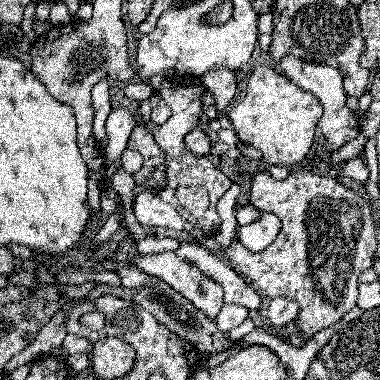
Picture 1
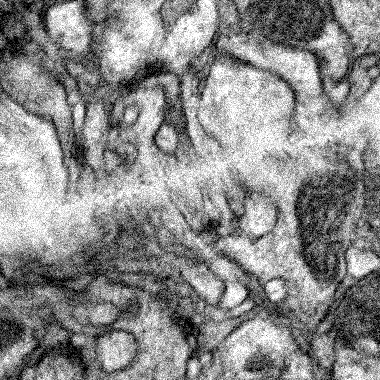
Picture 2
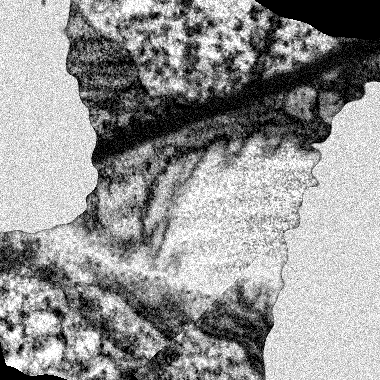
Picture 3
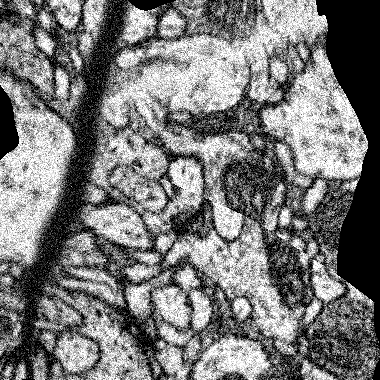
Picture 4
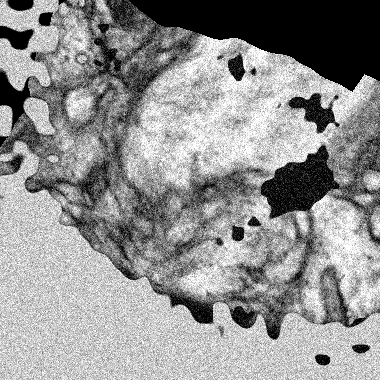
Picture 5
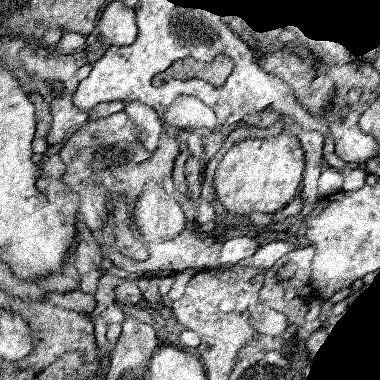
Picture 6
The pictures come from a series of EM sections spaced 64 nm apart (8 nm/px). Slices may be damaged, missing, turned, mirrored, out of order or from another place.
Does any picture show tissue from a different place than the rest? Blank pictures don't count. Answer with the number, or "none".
3

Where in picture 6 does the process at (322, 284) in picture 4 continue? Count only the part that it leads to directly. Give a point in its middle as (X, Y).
(264, 320)

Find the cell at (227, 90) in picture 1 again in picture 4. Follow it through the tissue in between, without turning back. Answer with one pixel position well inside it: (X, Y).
(270, 268)

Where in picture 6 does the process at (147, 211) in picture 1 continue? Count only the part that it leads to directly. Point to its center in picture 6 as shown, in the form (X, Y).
(54, 167)

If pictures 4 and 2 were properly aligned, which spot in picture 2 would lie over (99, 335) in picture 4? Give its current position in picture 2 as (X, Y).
(135, 324)

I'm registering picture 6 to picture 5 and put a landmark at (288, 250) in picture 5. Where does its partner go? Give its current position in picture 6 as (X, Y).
(136, 122)

